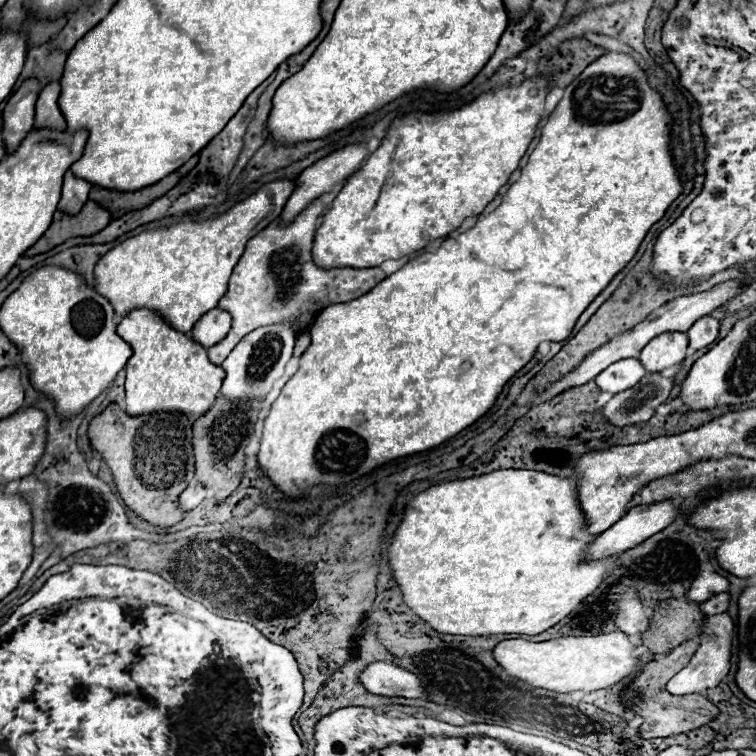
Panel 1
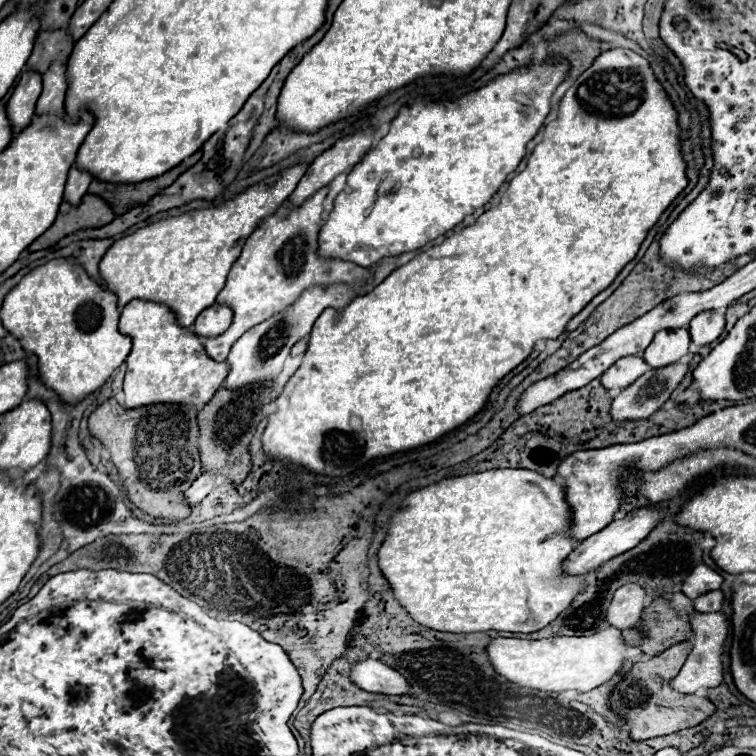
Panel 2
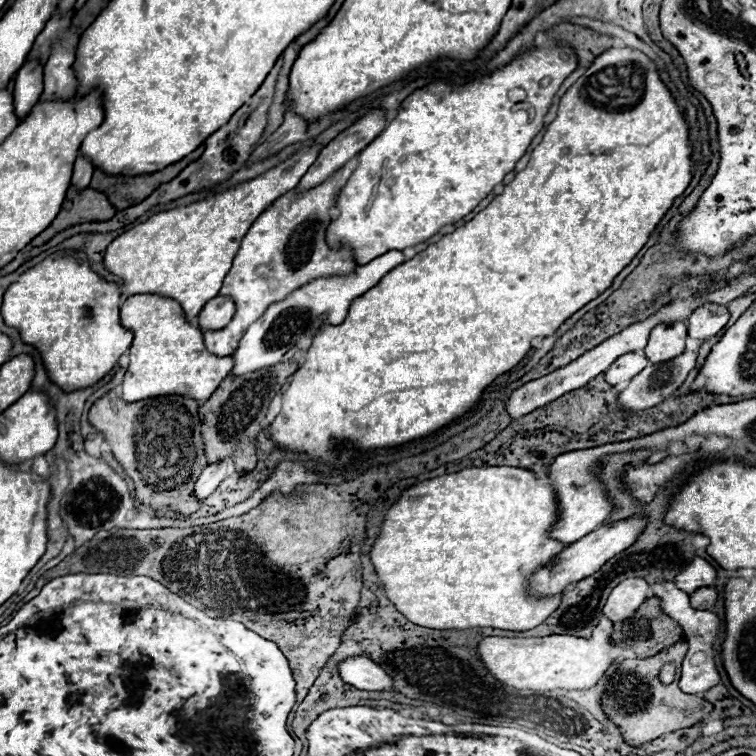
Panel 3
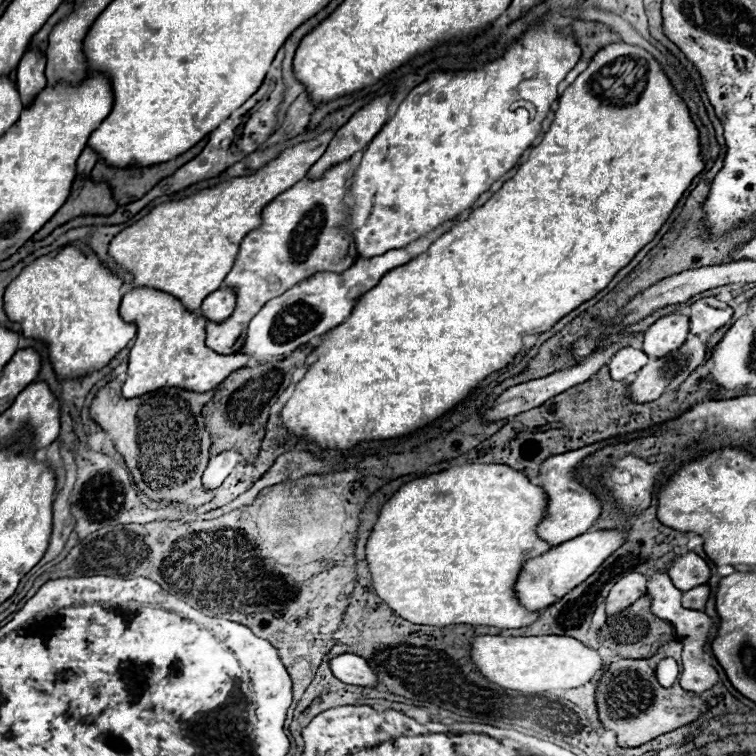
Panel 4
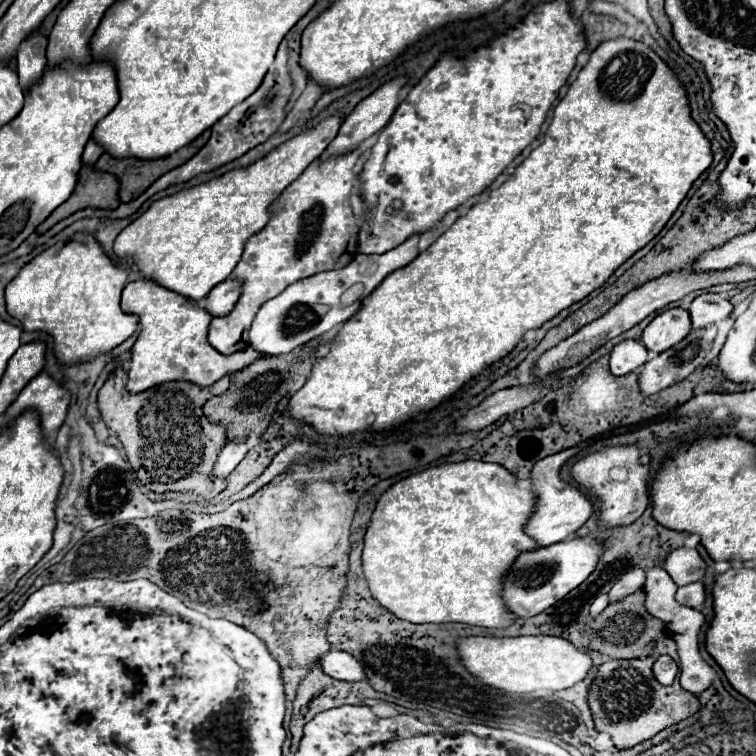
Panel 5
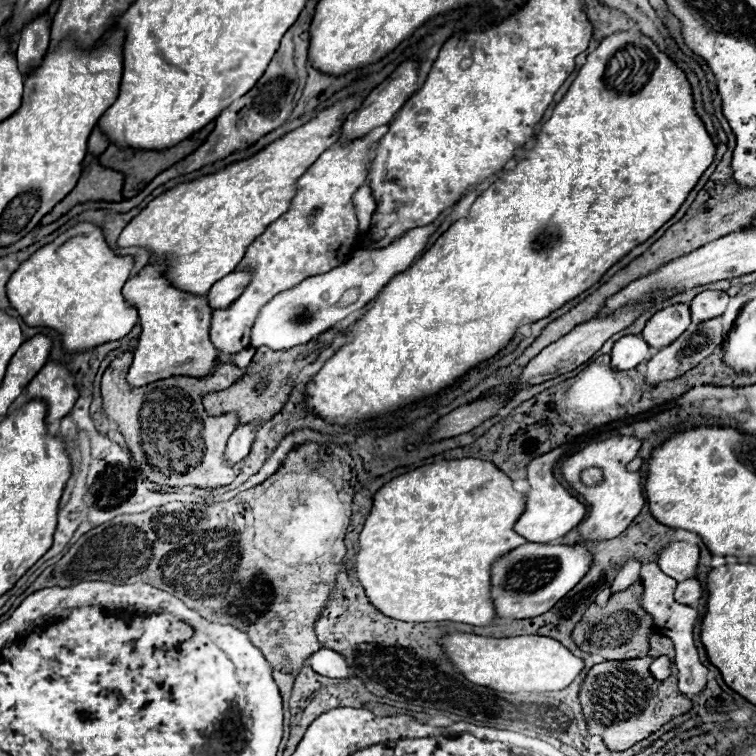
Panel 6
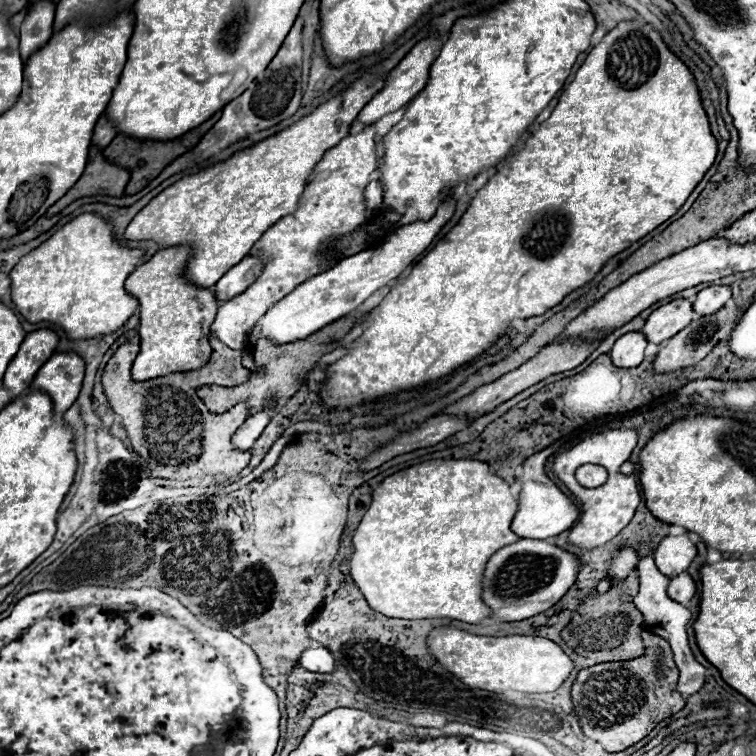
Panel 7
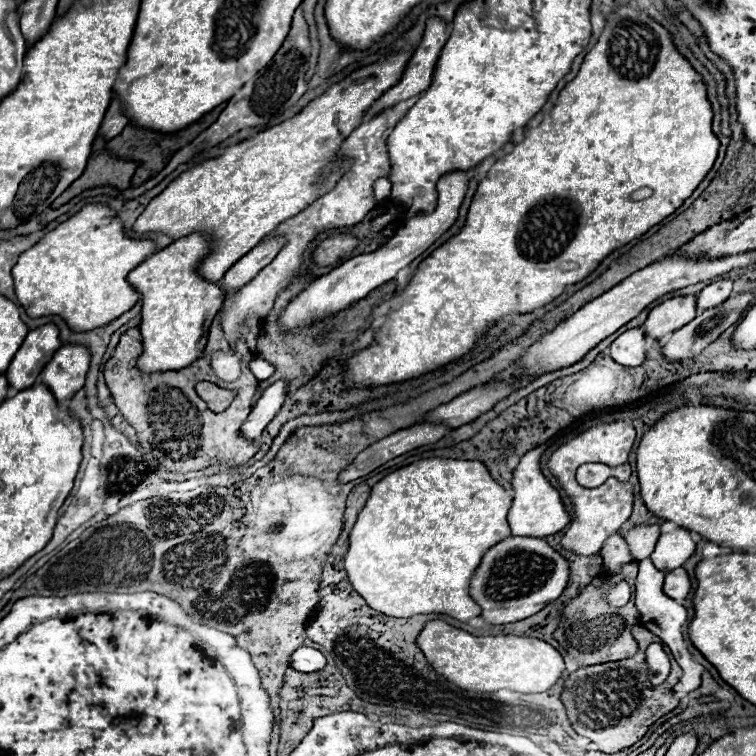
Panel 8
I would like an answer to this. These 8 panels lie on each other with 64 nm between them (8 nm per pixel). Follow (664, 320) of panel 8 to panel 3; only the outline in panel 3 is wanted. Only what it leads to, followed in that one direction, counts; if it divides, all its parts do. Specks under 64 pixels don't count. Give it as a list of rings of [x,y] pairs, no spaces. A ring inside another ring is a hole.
[[[672,322],[672,326],[656,326],[648,336],[648,344],[644,348],[646,358],[650,362],[664,362],[684,352],[686,342],[686,324]]]

